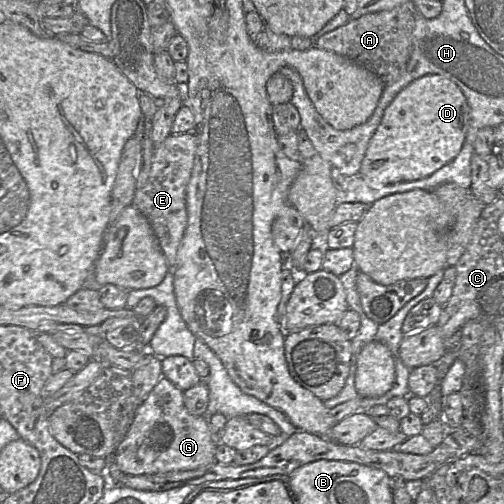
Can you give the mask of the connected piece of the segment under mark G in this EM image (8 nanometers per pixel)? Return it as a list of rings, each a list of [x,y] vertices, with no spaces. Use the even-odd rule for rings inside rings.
[[[162,376],[136,410],[125,437],[113,454],[113,461],[126,475],[189,471],[213,464],[216,448],[208,418],[189,414],[184,405],[183,391]]]

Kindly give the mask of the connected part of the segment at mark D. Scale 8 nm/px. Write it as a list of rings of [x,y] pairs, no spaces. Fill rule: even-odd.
[[[438,74],[424,75],[402,89],[384,110],[359,175],[371,187],[426,178],[452,161],[463,145],[470,108],[457,84]]]

